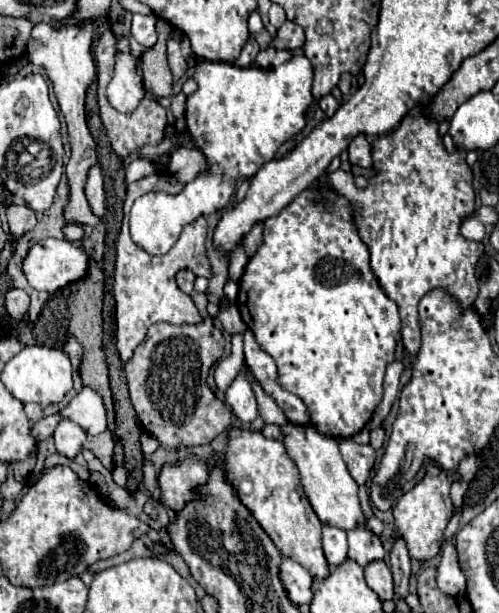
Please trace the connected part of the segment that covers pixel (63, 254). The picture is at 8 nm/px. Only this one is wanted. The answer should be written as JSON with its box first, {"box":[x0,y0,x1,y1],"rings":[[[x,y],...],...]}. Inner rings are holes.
{"box":[24,238,90,294],"rings":[[[48,238],[48,240],[42,240],[32,246],[32,250],[28,252],[28,258],[24,260],[24,274],[36,290],[46,290],[52,294],[72,282],[82,280],[88,272],[88,260],[90,258],[88,258],[86,250],[74,246],[70,240]]]}

